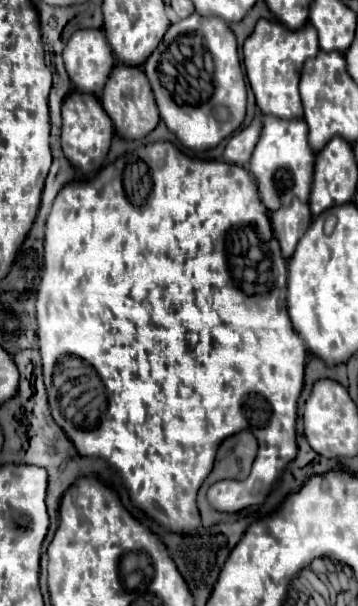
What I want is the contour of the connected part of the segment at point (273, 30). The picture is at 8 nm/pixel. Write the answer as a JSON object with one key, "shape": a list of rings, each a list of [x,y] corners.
{"shape":[[[260,19],[256,23],[254,33],[244,43],[244,65],[250,87],[256,95],[256,105],[264,115],[274,115],[280,119],[300,119],[302,117],[302,101],[298,93],[300,73],[306,59],[316,57],[318,33],[308,23],[298,31],[286,29],[282,23]]]}

